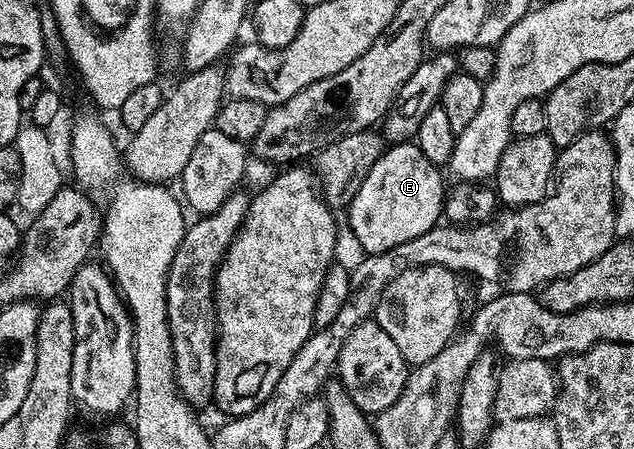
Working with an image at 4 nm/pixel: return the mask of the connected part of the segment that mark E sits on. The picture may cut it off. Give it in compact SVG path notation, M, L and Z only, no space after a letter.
M415 141L389 145L372 165L352 201L346 207L348 226L364 254L390 252L414 236L430 232L444 213L446 185L441 167L436 166L416 147Z

